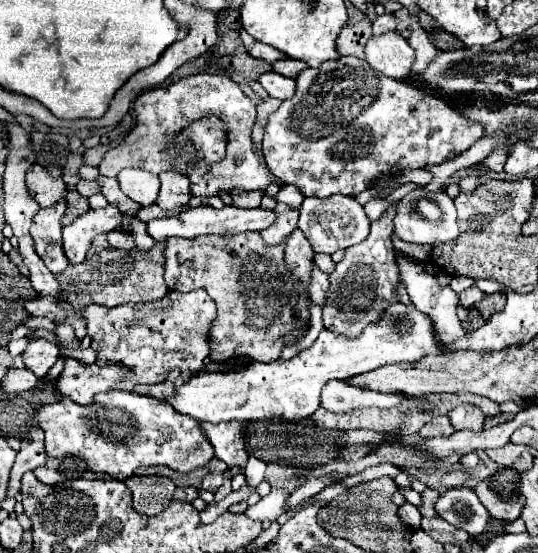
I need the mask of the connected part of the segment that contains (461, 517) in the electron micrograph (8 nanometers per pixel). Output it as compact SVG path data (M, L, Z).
M468 486L448 488L436 500L434 510L442 520L450 522L456 528L466 530L472 536L482 534L490 520L488 510L480 504L476 492Z

